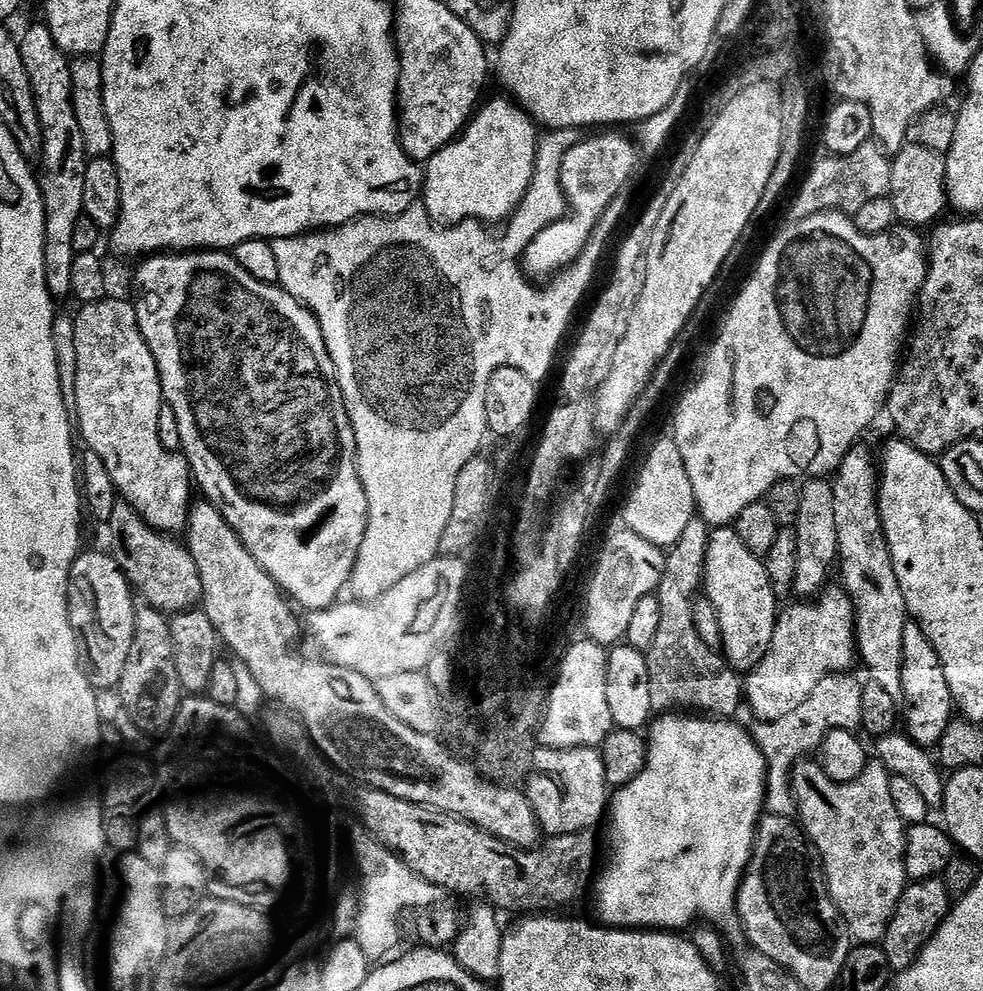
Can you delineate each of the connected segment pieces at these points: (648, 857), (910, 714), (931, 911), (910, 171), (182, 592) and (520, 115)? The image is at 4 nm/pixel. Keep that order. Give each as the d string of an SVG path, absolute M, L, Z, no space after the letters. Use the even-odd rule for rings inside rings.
M660 714L651 721L652 733L646 736L648 760L638 778L615 789L606 812L609 860L605 868L603 865L594 884L596 912L600 915L601 925L621 930L684 930L680 928L686 927L696 915L700 915L700 920L704 922L728 920L736 916L736 892L752 860L752 847L756 844L758 825L765 811L765 784L768 783L768 763L762 750L753 740L753 733L736 722L732 718L709 718L704 714Z
M908 622L902 635L902 724L906 729L906 735L913 743L920 745L923 749L932 750L937 747L942 734L948 729L948 725L954 718L954 705L950 686L946 682L946 674L942 670L942 662L926 634L914 622Z
M940 878L933 880L914 880L905 887L902 898L898 902L895 914L886 926L886 934L882 947L888 959L889 969L893 973L905 972L922 954L922 950L930 942L930 938L940 928L940 924L952 911L954 896L948 893L945 881Z
M908 142L891 157L891 200L895 219L908 226L935 223L947 207L947 163L945 157L919 142Z
M116 502L107 513L108 528L112 531L111 555L116 557L128 583L144 595L143 603L165 614L176 614L201 603L204 591L198 566L183 543L171 535L152 528L130 504Z
M485 99L460 135L426 161L422 205L437 225L449 226L464 220L504 222L522 202L536 169L538 128L519 104L503 99Z

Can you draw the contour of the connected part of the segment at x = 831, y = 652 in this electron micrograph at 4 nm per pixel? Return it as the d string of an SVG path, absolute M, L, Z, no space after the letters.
M828 586L815 598L807 602L796 602L788 609L783 609L782 622L777 623L774 630L774 638L766 650L766 654L757 662L755 668L751 669L746 676L746 704L756 711L757 721L771 721L782 718L792 710L797 710L802 702L810 696L814 686L818 685L820 679L826 678L832 673L847 673L851 664L858 660L856 643L856 626L852 610L852 600L848 597L843 587Z

